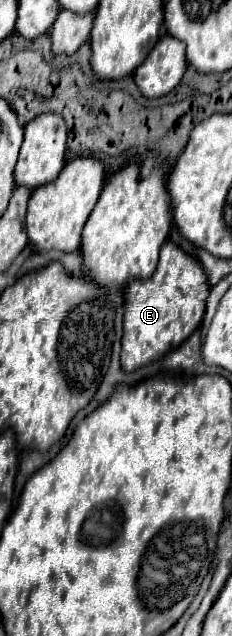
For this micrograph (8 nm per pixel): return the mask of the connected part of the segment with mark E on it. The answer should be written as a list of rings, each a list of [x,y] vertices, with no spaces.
[[[166,241],[160,249],[160,261],[154,275],[146,279],[134,279],[128,283],[124,335],[122,335],[122,369],[126,373],[148,365],[164,353],[180,347],[200,325],[210,285],[202,265],[184,253],[172,241]]]

